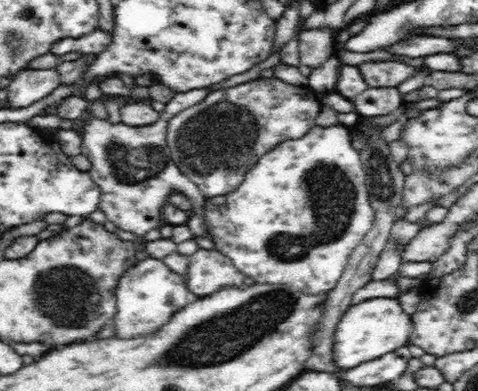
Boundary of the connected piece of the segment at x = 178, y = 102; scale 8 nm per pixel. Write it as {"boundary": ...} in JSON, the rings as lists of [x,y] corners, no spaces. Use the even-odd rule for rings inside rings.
{"boundary":[[[206,89],[188,90],[176,93],[165,106],[158,120],[146,126],[130,126],[128,123],[111,124],[106,119],[93,118],[85,123],[82,152],[92,163],[90,176],[100,187],[100,202],[97,210],[106,215],[116,228],[142,236],[148,230],[160,229],[164,224],[162,206],[169,202],[172,193],[184,193],[190,199],[194,215],[186,225],[194,237],[211,237],[206,220],[207,198],[200,189],[177,168],[171,160],[166,144],[166,128],[176,114],[202,102],[211,91]]]}

